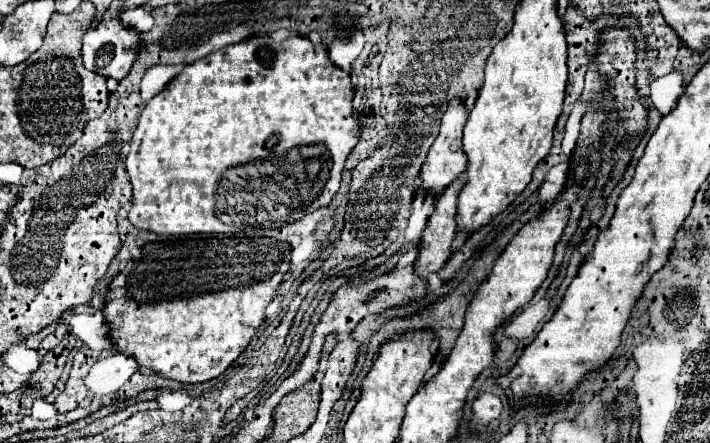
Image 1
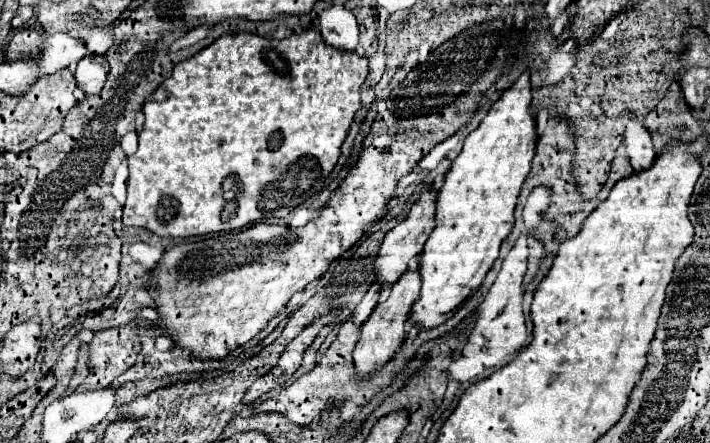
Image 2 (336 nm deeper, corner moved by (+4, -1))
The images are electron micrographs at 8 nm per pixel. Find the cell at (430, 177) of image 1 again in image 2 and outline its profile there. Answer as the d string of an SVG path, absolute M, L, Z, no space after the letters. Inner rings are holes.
M425 186L421 192L421 198L413 204L409 216L385 234L383 244L379 248L379 254L375 258L375 282L379 282L381 286L395 284L407 272L409 262L417 254L423 252L423 244L425 244L425 240L431 234L433 224L435 224L435 200L437 200L437 192L431 190L429 186Z

